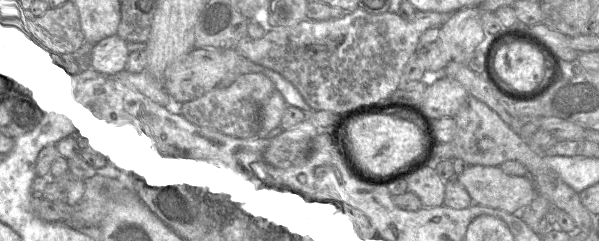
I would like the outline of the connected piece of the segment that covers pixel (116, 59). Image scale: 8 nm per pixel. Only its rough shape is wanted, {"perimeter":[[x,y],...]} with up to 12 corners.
{"perimeter":[[113,35],[93,45],[91,66],[110,79],[125,70],[127,43]]}

